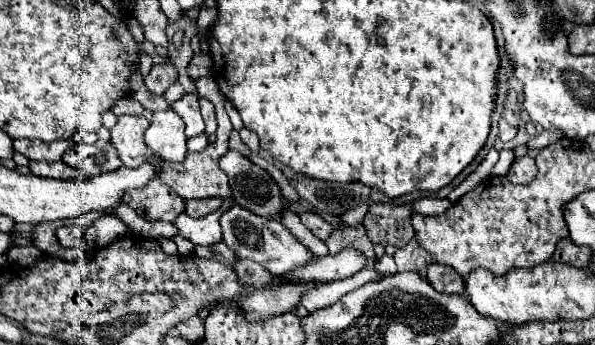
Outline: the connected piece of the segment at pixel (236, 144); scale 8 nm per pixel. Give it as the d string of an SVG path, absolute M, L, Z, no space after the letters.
M231 131L228 147L229 149L238 151L245 156L249 156L251 153L250 149L242 142L238 131Z

